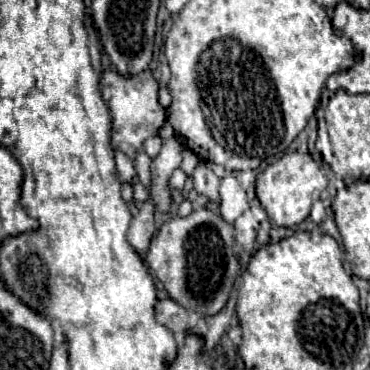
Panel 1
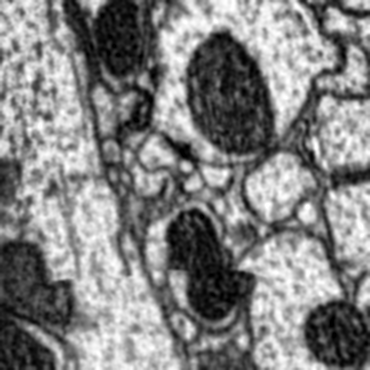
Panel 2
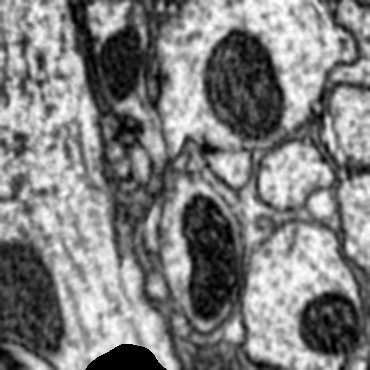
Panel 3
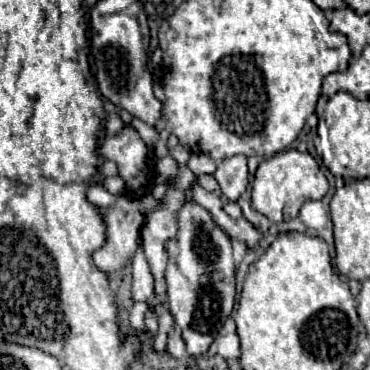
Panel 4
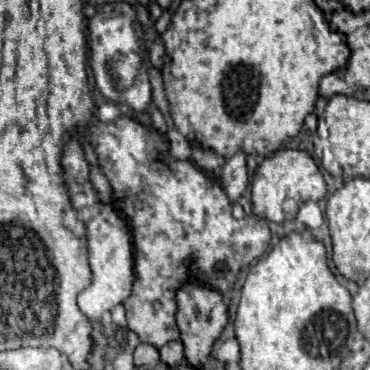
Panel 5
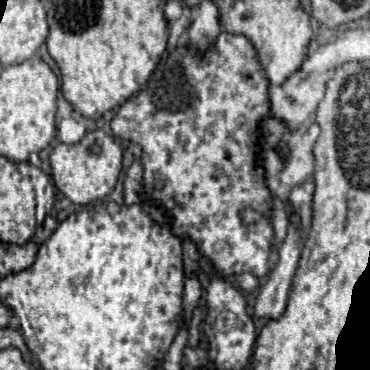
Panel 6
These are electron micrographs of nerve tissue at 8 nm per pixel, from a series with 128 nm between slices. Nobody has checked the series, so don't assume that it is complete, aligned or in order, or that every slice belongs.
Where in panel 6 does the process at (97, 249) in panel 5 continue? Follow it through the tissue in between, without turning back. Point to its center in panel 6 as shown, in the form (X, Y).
(295, 100)

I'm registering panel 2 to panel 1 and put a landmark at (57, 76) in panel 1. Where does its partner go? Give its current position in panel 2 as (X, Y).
(47, 75)

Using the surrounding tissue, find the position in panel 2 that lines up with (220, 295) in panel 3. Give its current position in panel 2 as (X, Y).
(226, 306)

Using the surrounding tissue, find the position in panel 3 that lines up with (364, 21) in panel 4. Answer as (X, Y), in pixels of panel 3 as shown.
(368, 11)

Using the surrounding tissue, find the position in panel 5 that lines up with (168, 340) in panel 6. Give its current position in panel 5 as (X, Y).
(172, 30)

